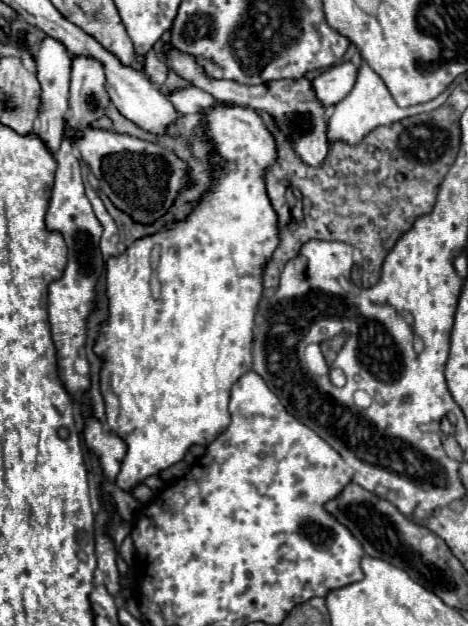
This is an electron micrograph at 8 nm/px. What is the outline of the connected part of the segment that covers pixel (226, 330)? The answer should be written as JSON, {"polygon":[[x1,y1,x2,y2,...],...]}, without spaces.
{"polygon":[[212,106,206,112,206,126,208,134,216,144,216,160,226,160,230,164,236,164,236,172,228,170,216,170,212,176,216,180,216,186,212,192,208,192,200,206,192,212,192,216,186,222,174,224,166,232,158,232,150,238,136,240,132,248,128,248,124,254,110,258,106,262,106,298,108,298,108,318,100,326,100,336,94,344,96,356,102,360,102,370,100,370,100,390,104,396,106,404,106,422,112,434,122,438,126,442,126,456,122,460,120,472,116,476,116,484,124,492,132,492,138,484,142,484,148,476,156,476,162,470,174,466,176,462,184,460,186,452,194,444,208,446,224,428,230,424,230,412,228,412,228,398,230,398,230,388,244,376,246,372,252,370,252,328,254,328,254,316,258,310,258,302,262,298,262,268,266,260,272,256,274,248,278,246,278,226,276,226,276,212,266,196,264,188,264,170,274,162,276,150,274,150,274,138,262,124,260,116,250,110,250,108,240,108,240,106]]}

